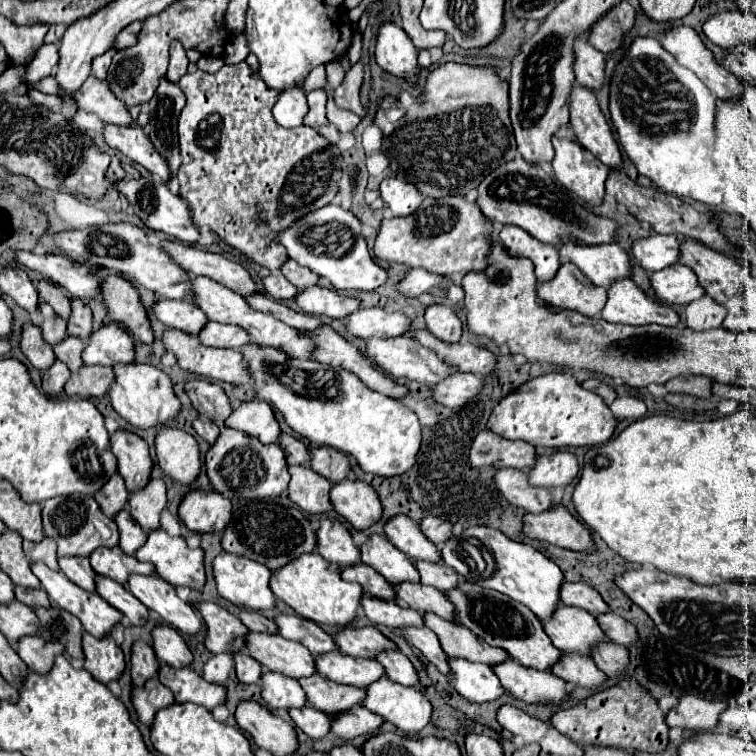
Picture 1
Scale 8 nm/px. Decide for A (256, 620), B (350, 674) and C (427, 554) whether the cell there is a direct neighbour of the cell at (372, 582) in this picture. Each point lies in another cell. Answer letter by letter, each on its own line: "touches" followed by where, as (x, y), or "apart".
A: apart
B: apart
C: apart

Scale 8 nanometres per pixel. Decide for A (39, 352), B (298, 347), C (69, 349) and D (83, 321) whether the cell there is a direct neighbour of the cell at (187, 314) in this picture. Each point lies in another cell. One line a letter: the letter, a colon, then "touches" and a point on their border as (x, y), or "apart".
A: apart
B: touches (199, 307)
C: apart
D: apart

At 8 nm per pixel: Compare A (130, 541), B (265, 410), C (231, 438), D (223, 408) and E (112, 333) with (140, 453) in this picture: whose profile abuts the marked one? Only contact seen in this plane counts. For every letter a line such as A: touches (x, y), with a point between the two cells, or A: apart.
A: apart
B: apart
C: apart
D: apart
E: apart

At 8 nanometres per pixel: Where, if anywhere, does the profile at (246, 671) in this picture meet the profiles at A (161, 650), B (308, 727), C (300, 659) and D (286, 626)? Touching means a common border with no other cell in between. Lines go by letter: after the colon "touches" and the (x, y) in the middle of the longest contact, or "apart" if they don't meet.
A: apart
B: apart
C: touches (255, 659)
D: apart

